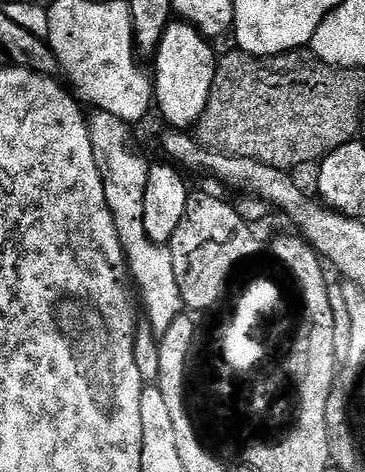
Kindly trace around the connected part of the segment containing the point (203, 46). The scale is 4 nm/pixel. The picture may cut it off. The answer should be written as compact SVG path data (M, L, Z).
M171 22L158 46L158 54L153 56L153 94L156 96L156 111L167 119L175 129L190 129L198 122L208 105L212 93L212 81L218 68L218 59L211 40L201 35L191 23Z

